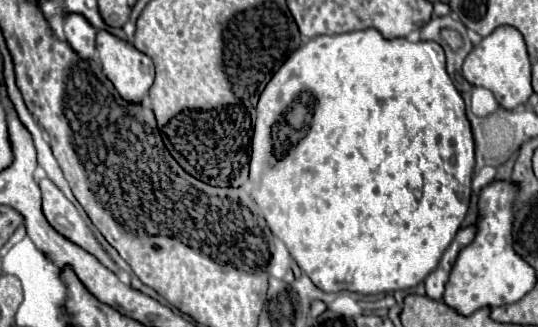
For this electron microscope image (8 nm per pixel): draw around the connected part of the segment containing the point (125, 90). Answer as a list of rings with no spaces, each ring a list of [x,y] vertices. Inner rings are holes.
[[[99,30],[97,32],[97,52],[99,52],[99,60],[103,64],[103,72],[115,84],[119,94],[127,102],[141,102],[143,96],[149,92],[149,88],[153,84],[153,78],[155,78],[155,70],[153,70],[151,58],[145,56],[143,52],[139,52],[127,40],[121,40],[119,36],[115,36],[115,34],[107,32],[107,30]]]

